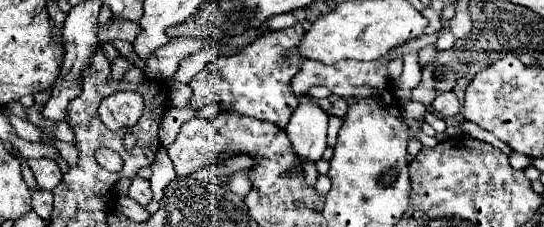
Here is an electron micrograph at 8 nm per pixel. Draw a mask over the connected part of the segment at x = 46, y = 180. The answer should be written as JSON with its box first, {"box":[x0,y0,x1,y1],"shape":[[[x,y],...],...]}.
{"box":[27,158,61,190],"shape":[[[39,158],[39,160],[27,160],[29,168],[37,180],[37,186],[43,190],[53,190],[61,182],[61,170],[55,160],[51,158]]]}

